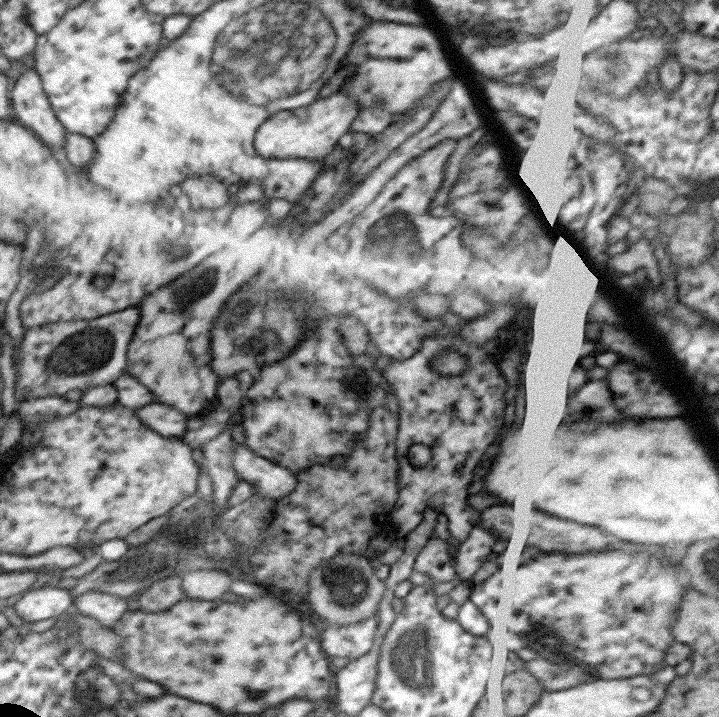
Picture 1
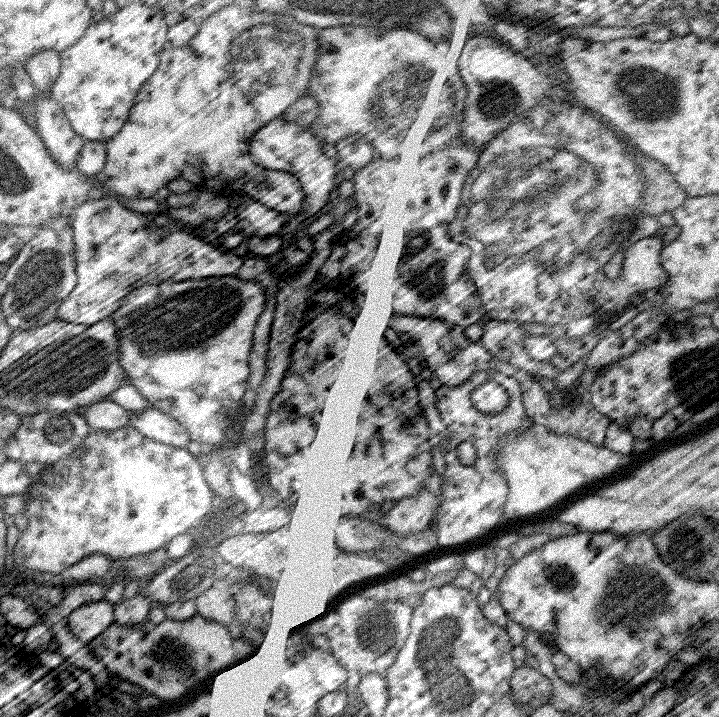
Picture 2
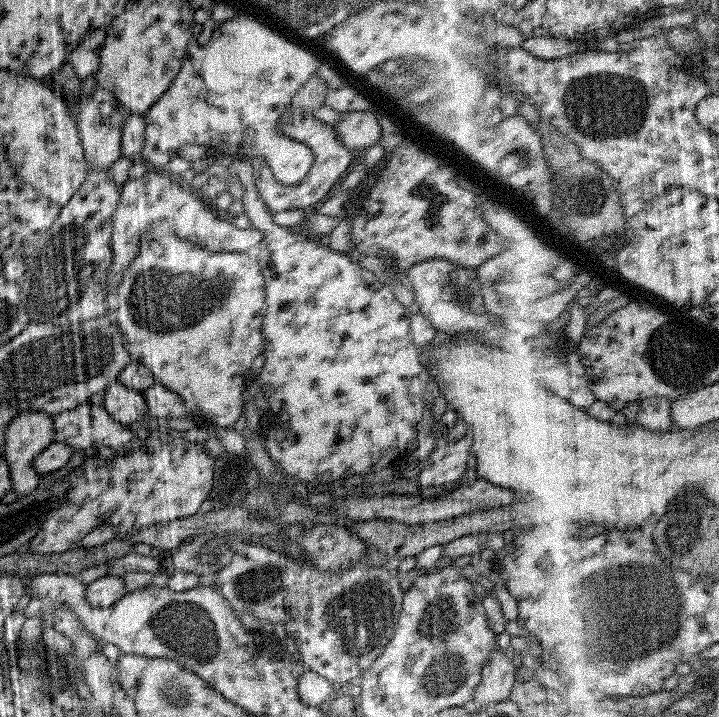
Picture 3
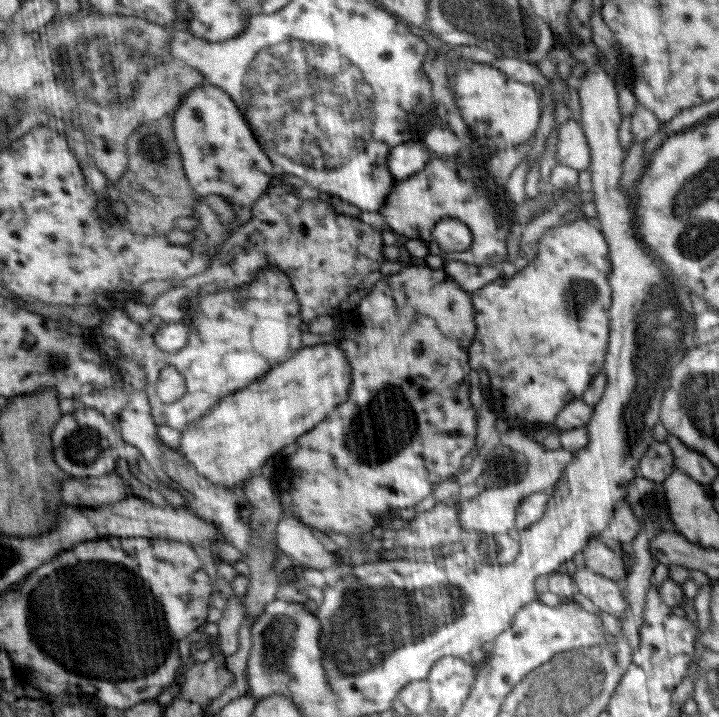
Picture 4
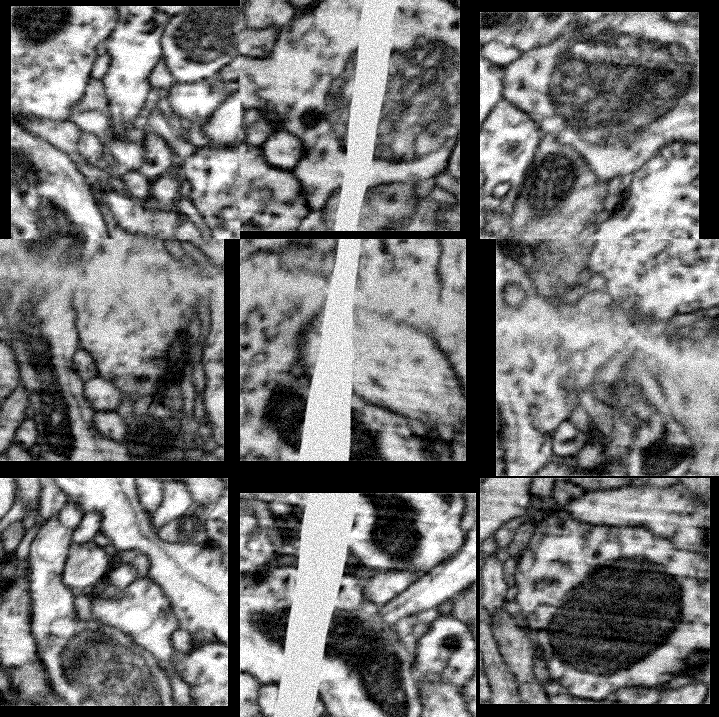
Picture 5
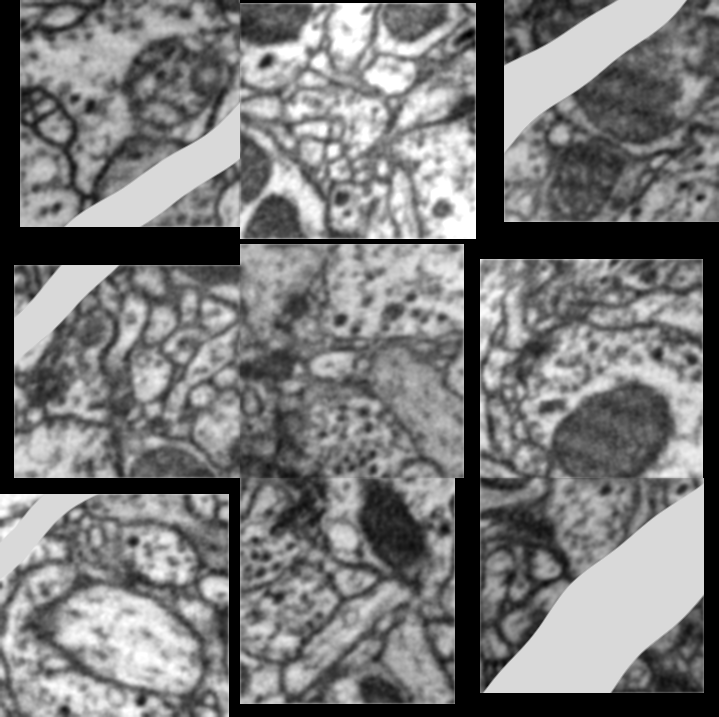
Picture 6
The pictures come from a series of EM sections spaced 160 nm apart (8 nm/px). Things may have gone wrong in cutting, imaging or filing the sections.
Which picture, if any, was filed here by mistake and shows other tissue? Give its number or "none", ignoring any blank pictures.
none

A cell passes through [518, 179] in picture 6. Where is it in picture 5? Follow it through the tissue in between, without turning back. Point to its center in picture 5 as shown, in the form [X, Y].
[501, 148]

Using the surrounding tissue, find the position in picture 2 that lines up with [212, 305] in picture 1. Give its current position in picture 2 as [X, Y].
[234, 321]

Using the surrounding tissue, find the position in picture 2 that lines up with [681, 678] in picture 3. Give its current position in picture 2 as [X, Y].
[692, 672]

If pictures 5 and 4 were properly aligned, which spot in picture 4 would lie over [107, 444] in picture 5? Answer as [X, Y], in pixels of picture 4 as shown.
[571, 464]

